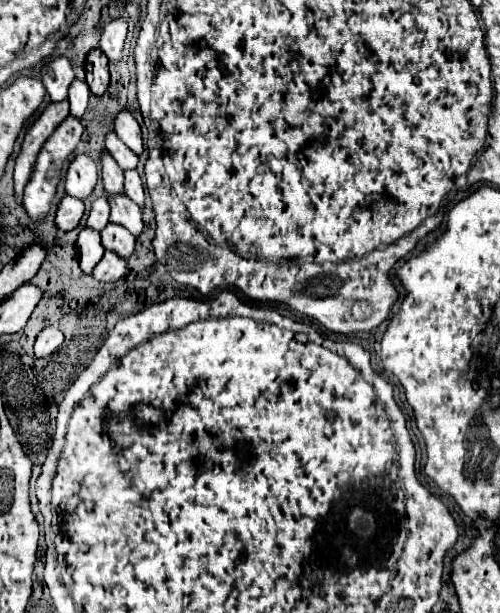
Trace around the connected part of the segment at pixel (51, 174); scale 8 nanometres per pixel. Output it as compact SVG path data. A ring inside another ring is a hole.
M69 115L63 123L59 123L57 131L53 131L51 137L45 141L45 145L41 147L41 151L37 155L37 161L35 161L35 167L33 167L33 175L31 175L31 179L27 181L27 185L23 189L23 205L29 211L31 219L39 219L51 209L51 201L53 201L57 183L61 179L61 167L63 167L65 159L71 155L71 151L75 149L75 145L79 143L81 133L83 133L81 121L73 115Z

